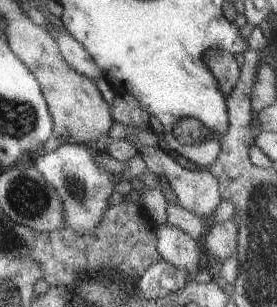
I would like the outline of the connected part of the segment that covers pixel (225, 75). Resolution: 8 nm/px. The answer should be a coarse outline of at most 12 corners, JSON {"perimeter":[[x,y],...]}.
{"perimeter":[[210,49],[202,62],[218,84],[218,92],[228,96],[239,77],[232,54]]}

